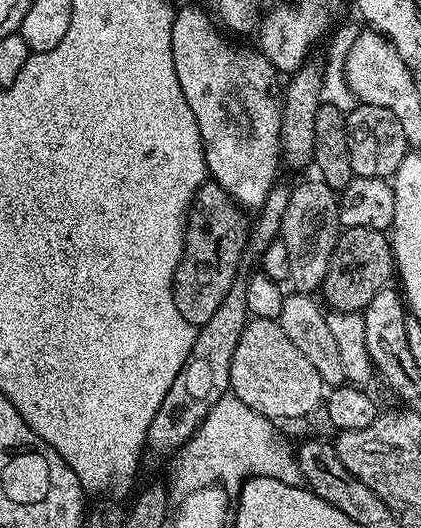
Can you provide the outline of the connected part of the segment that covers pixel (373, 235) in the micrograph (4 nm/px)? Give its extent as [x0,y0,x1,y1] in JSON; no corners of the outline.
[321,228,395,312]

